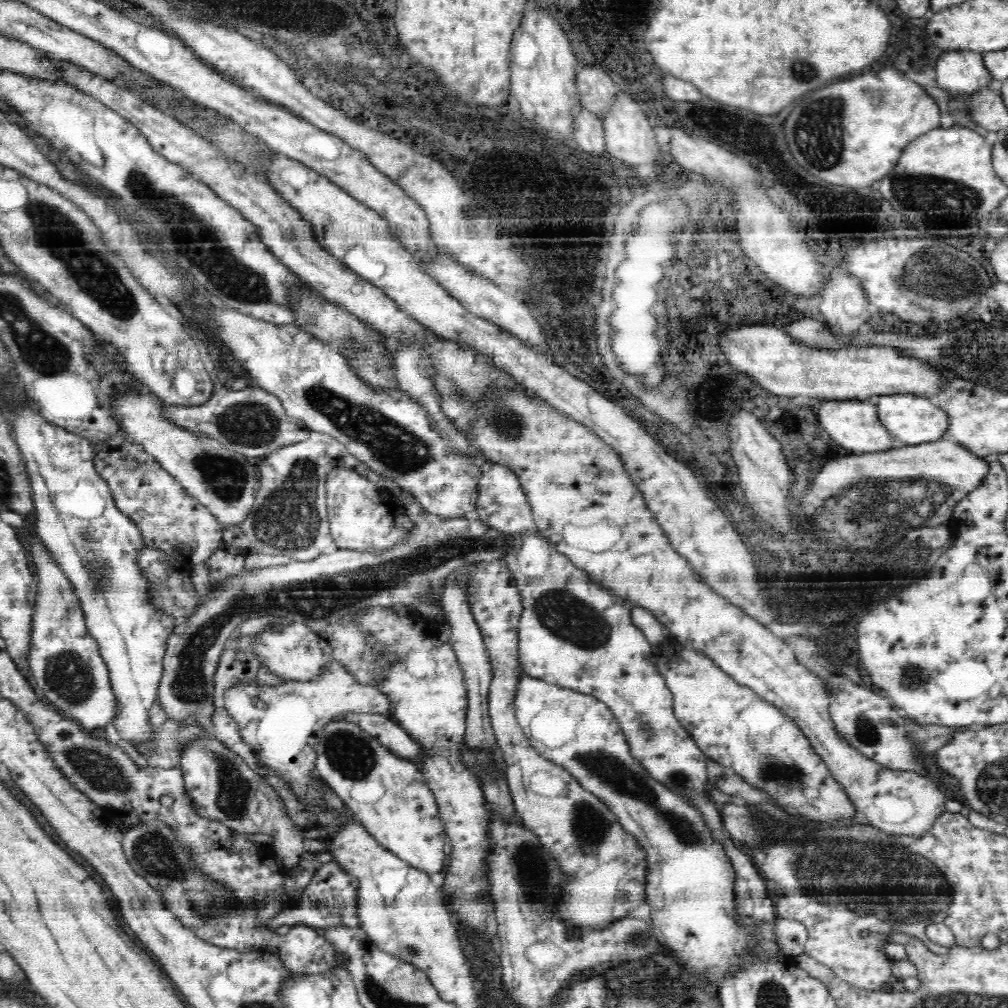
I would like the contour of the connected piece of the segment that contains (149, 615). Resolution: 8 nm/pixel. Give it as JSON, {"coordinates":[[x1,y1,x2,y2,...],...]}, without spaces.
{"coordinates":[[20,411,14,416,15,440,19,451,24,455,24,464,32,481,32,498,36,507,36,532,48,550,50,559,60,569,74,589,80,602,85,624,90,634,97,640,99,653,111,671,111,684,119,696,120,714,116,718,116,728,111,737,122,739,136,746,138,752,146,757,152,754,152,724,148,711,158,699,159,682,163,675,163,660,167,652,167,640,174,634,176,623,170,615,158,611,149,598,150,581,140,573,138,552,146,548,139,525,127,513,120,512,115,504,107,481,95,468,92,444,80,435,44,421,40,412]]}

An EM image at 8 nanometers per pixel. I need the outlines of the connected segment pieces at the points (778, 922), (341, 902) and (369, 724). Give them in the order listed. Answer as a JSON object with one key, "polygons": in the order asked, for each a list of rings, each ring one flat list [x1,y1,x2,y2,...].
{"polygons":[[[776,917,774,920,778,943,782,951,792,960,805,952,808,929,799,920]],[[330,861,323,864,305,886,303,893,293,905,284,908,268,924,270,929,288,924,290,926,306,925,317,930,330,927,348,927,355,929,359,926,359,918,356,914,358,881,347,872,344,872,337,862]],[[349,709,339,718,344,719,344,722,356,724,362,731,366,731,372,735,372,738,376,738,381,746,394,752,395,755,400,755,401,758,418,763,426,760,426,756,428,756,426,747,418,739,414,739,388,714,380,716,376,713,352,712]]]}

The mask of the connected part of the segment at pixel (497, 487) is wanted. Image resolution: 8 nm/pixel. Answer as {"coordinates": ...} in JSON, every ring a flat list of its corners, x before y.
{"coordinates":[[487,460,481,462,482,478,478,488,478,504,474,514,491,530,505,532,506,534,518,534,524,530,536,530,537,526,533,520,531,506,527,501,527,494,521,488,519,477,506,465,494,464]]}

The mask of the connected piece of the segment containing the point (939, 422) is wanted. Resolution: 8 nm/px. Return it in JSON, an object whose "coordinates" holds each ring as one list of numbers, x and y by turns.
{"coordinates":[[896,393,879,397,877,404,880,422,894,435,894,448,931,443,946,436,950,415,936,404,936,399,916,393]]}

